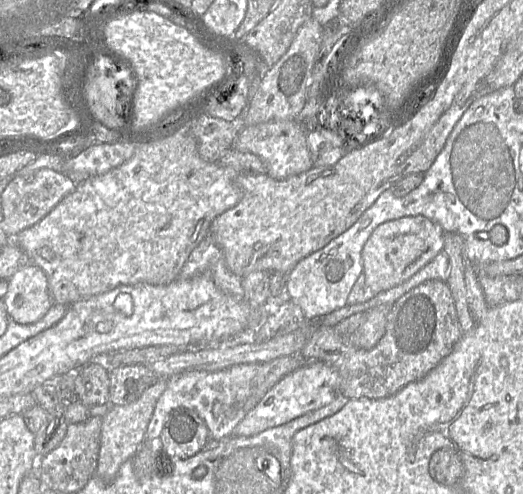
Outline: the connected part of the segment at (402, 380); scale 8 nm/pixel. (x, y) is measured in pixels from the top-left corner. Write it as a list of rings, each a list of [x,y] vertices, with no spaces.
[[[432,279],[414,287],[391,305],[385,334],[373,348],[357,348],[333,327],[318,326],[298,355],[306,361],[322,361],[333,366],[340,376],[340,393],[349,400],[382,399],[427,375],[462,336],[448,283]]]

